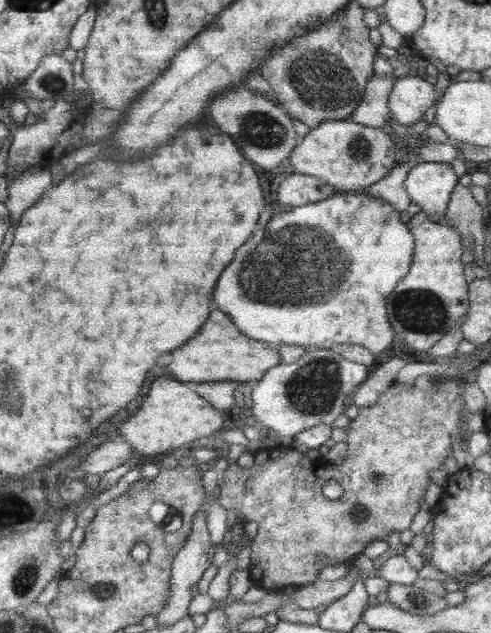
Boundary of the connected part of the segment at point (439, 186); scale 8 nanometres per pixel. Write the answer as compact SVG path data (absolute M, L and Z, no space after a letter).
M418 162L408 171L404 188L412 203L420 206L421 212L432 222L442 223L446 218L446 208L454 187L458 184L459 177L448 163Z

